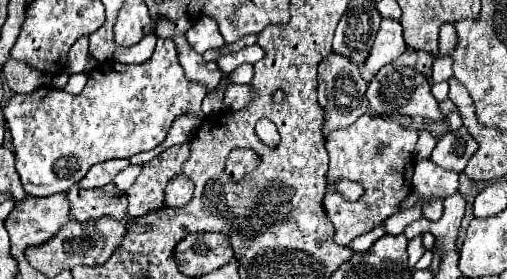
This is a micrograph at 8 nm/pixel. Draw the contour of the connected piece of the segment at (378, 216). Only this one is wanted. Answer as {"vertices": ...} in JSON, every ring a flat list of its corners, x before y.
{"vertices":[[363,114,355,124,335,130,327,136,327,152,329,152,329,180,337,182,349,180,360,183,365,194,351,202,343,198,339,192,329,190,323,200,323,208,329,220,335,226,335,242,349,244,357,236,371,232,377,228,387,216,395,214,401,204,411,194,411,178,413,178,413,148,417,144,417,130,403,128,401,124,377,116]]}

